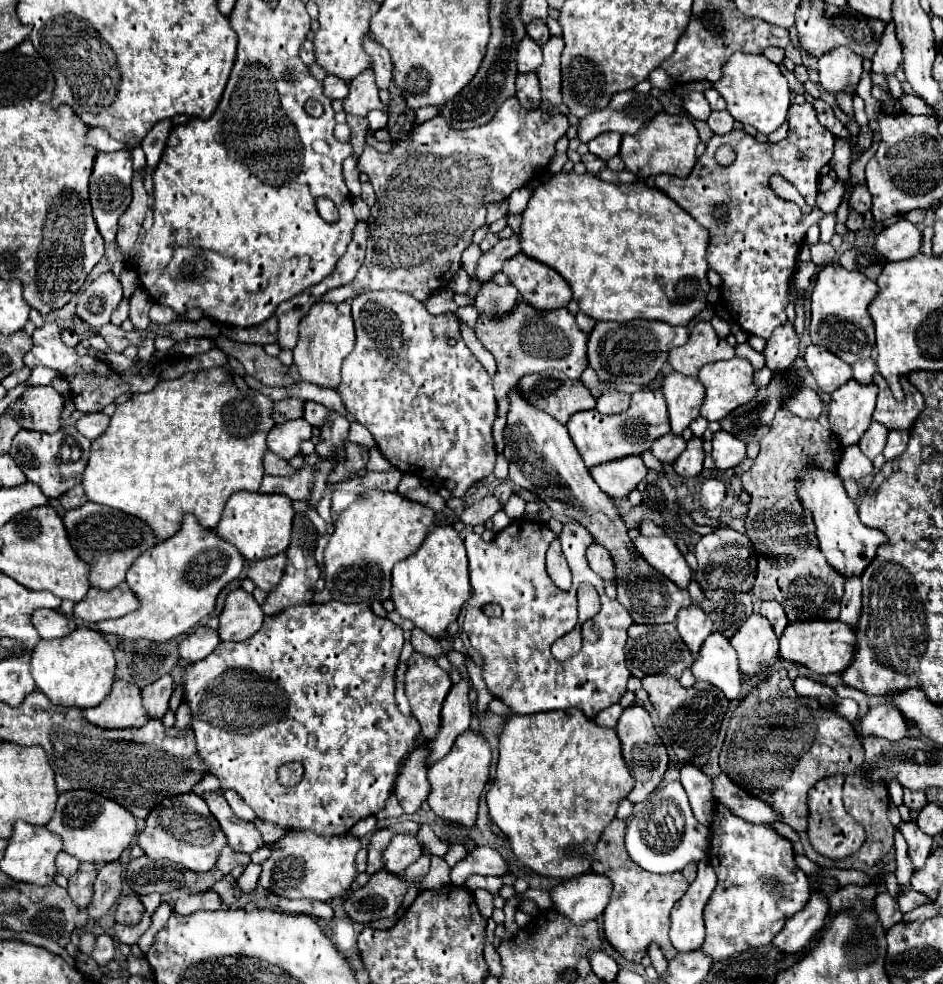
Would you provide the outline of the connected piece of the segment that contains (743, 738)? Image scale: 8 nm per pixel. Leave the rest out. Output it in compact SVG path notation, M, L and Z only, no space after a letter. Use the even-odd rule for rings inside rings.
M775 670L773 674L769 674L769 678L765 682L761 682L761 686L745 696L739 706L735 708L731 722L729 722L729 730L719 754L719 766L721 772L725 772L739 788L749 790L759 790L759 798L773 808L775 814L779 814L781 822L789 824L801 838L805 856L809 860L813 860L815 864L823 866L823 868L855 868L855 870L867 870L871 866L875 866L879 860L883 860L883 856L893 848L893 824L887 818L887 810L889 810L889 792L887 792L887 784L881 784L881 790L873 790L873 784L869 784L869 780L865 780L863 786L863 772L861 772L861 762L865 760L865 752L861 746L861 740L857 738L853 726L849 720L835 716L831 712L821 710L821 706L813 700L813 698L801 698L797 696L795 688L793 688L793 680L789 680L787 670ZM835 774L845 774L845 784L843 784L843 800L845 800L845 808L847 812L865 828L867 842L861 846L861 850L857 854L851 854L849 858L843 860L829 860L821 854L817 854L807 838L807 792L809 788L813 788L819 780L827 778L827 776L835 776Z

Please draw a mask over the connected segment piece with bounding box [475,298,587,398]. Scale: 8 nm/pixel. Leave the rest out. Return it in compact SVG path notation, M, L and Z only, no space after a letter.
M519 298L513 312L505 316L479 314L475 336L495 356L497 362L497 372L493 376L495 398L505 398L511 388L531 372L555 368L577 380L587 368L587 334L577 328L575 316L567 308L537 312L537 308Z

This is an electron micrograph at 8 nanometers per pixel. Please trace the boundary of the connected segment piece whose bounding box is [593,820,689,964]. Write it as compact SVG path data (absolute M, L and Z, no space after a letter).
M613 820L603 832L593 860L593 872L607 876L613 882L611 900L603 912L603 936L611 948L619 952L627 962L639 964L653 940L661 946L665 958L671 960L677 950L669 942L669 912L675 902L687 892L689 882L681 872L653 874L637 868L637 864L633 864L625 852L625 828L627 824L623 820Z

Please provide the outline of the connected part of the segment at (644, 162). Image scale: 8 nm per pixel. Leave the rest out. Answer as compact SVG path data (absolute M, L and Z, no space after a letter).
M659 112L633 136L623 136L621 140L621 158L625 168L637 178L651 178L657 174L671 174L677 178L687 178L695 166L695 146L699 144L699 134L687 116Z

